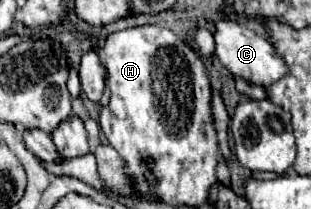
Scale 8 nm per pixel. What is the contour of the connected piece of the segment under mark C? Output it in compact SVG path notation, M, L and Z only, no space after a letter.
M231 19L215 21L213 35L215 35L215 45L217 45L215 55L233 75L239 75L239 77L247 79L249 83L263 87L263 85L275 83L277 79L281 79L287 73L287 65L283 65L281 57L273 51L271 43L267 43L263 37L259 37L257 33L253 33L239 21L231 21Z

